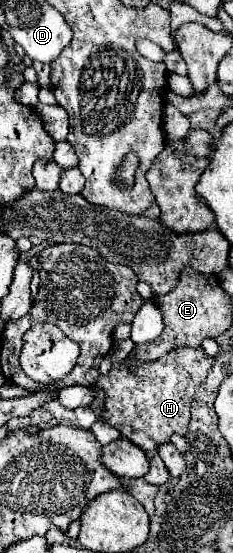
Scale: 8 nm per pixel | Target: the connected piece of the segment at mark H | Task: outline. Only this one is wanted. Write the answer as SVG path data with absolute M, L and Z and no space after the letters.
M190 346L174 348L152 362L130 360L128 364L128 360L122 360L112 366L110 374L98 378L90 408L100 420L118 428L124 438L132 440L142 450L156 450L158 444L170 442L172 434L186 434L194 392L206 378L214 360L216 358L206 356L202 348Z

